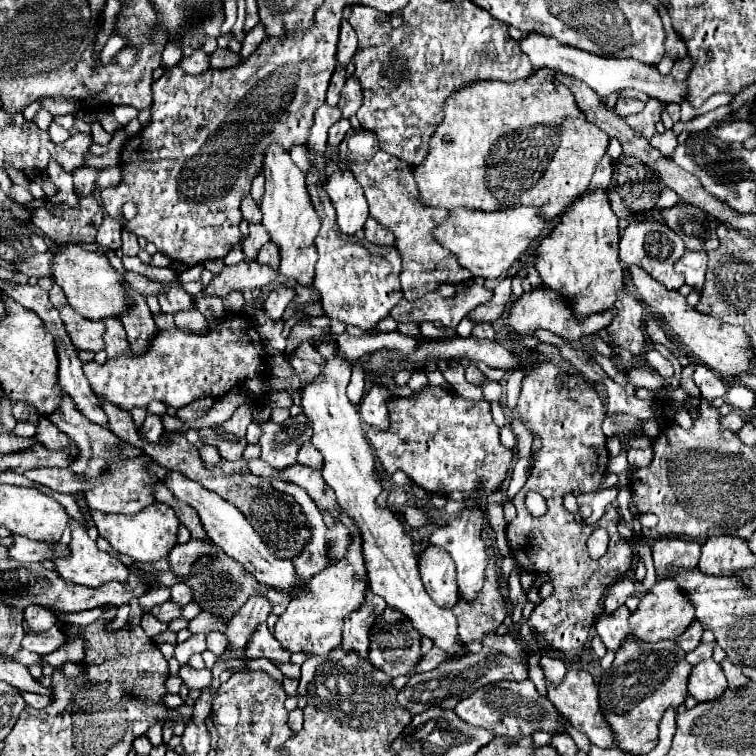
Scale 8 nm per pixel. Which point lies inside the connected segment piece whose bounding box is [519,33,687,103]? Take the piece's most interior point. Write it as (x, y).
(605, 75)

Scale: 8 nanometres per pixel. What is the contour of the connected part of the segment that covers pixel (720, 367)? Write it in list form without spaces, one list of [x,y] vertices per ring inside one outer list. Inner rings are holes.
[[[631,265],[629,275],[635,285],[635,293],[637,293],[639,301],[645,303],[655,313],[659,313],[665,319],[665,323],[669,325],[669,329],[681,339],[683,345],[687,345],[693,351],[695,357],[699,357],[703,361],[703,365],[707,365],[709,369],[713,369],[715,373],[719,373],[723,377],[735,375],[741,371],[749,371],[749,361],[755,359],[755,353],[753,353],[749,341],[745,339],[745,333],[741,327],[721,325],[713,317],[701,315],[699,311],[695,311],[693,307],[687,305],[687,299],[679,291],[665,289],[659,281],[649,277],[643,269],[637,269]]]

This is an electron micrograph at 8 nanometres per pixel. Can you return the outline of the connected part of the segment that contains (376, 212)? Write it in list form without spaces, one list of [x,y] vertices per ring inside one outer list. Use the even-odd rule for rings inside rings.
[[[391,155],[385,157],[387,167],[375,167],[373,161],[369,161],[363,165],[353,165],[351,171],[365,191],[373,219],[381,221],[381,225],[385,225],[395,235],[395,247],[401,253],[401,287],[405,299],[415,301],[441,283],[459,283],[471,279],[473,275],[469,273],[469,269],[457,265],[457,257],[453,257],[449,249],[443,249],[443,245],[433,237],[433,229],[445,217],[449,217],[449,211],[421,205],[417,201],[417,185],[413,181],[411,167],[399,159],[393,161]],[[367,165],[373,169],[365,169]]]

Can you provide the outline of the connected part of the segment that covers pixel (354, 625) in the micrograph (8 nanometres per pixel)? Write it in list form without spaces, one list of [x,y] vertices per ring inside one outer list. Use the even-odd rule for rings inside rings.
[[[369,591],[365,605],[349,613],[349,617],[345,617],[341,649],[355,649],[357,655],[367,659],[369,657],[369,633],[371,633],[373,621],[377,615],[385,611],[385,607],[387,603]]]

